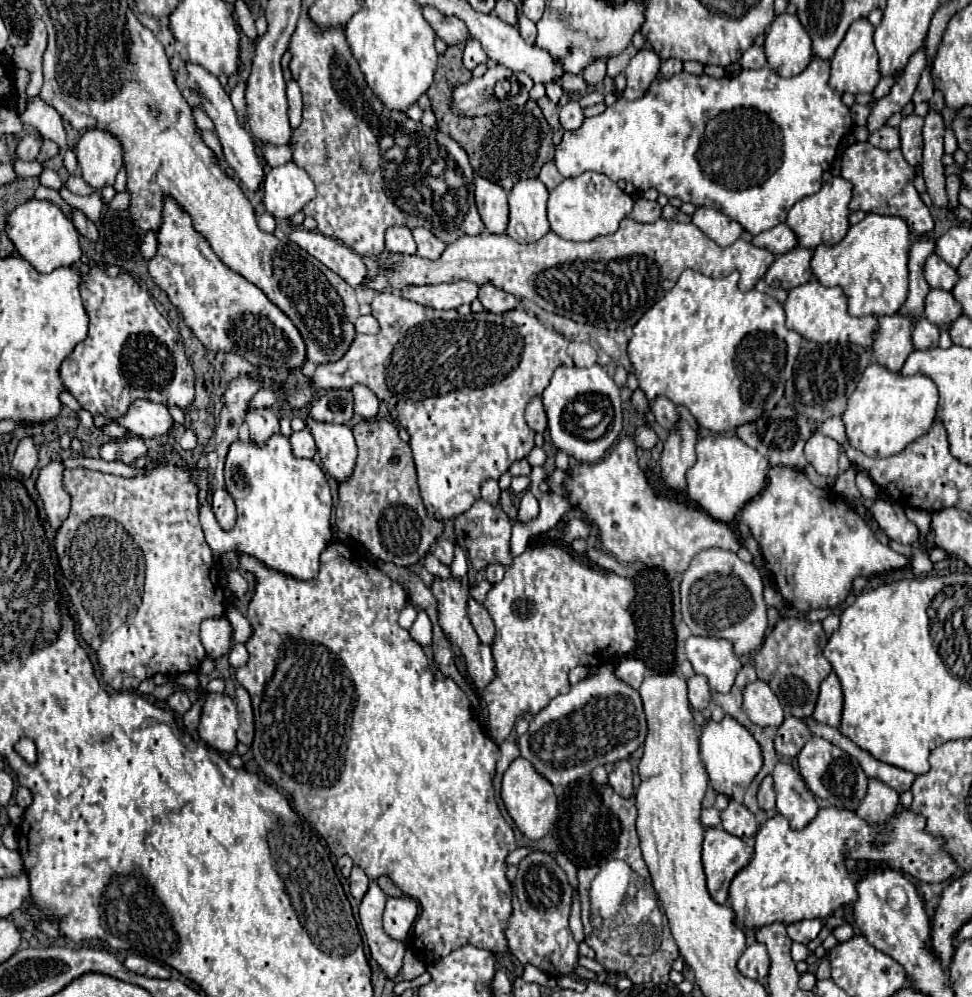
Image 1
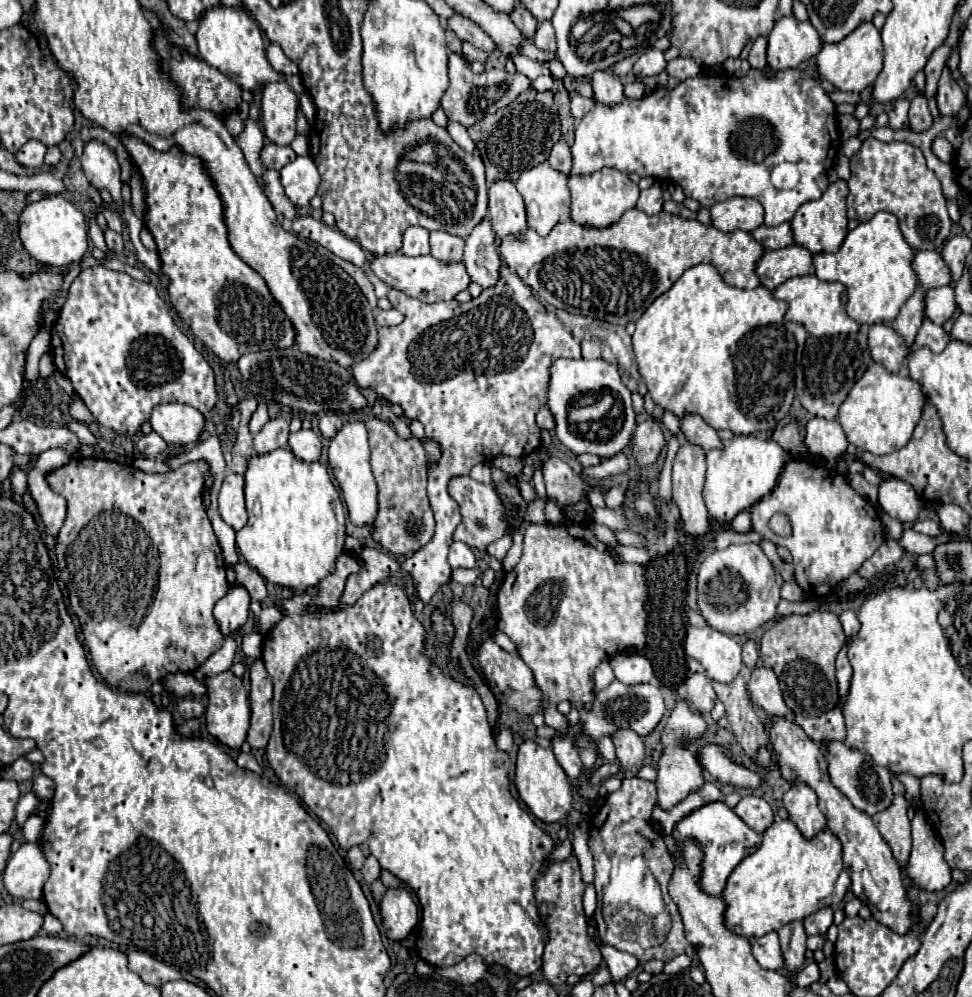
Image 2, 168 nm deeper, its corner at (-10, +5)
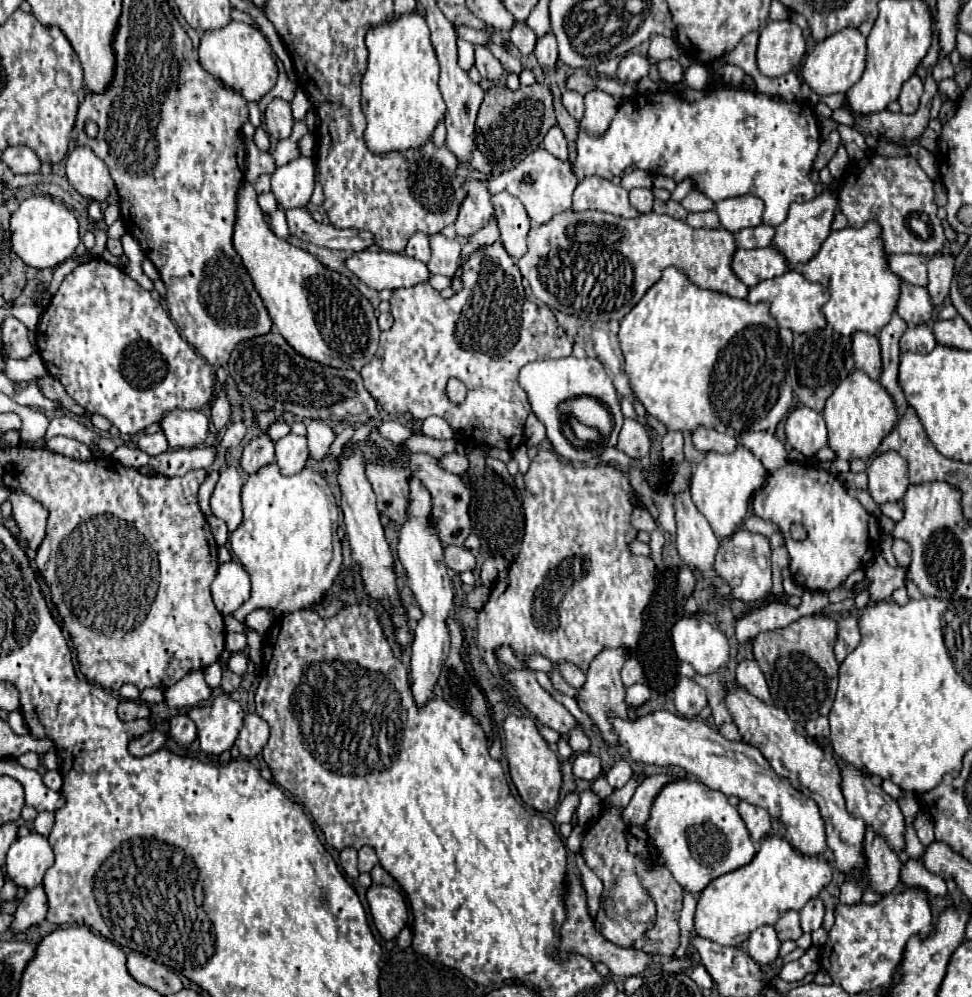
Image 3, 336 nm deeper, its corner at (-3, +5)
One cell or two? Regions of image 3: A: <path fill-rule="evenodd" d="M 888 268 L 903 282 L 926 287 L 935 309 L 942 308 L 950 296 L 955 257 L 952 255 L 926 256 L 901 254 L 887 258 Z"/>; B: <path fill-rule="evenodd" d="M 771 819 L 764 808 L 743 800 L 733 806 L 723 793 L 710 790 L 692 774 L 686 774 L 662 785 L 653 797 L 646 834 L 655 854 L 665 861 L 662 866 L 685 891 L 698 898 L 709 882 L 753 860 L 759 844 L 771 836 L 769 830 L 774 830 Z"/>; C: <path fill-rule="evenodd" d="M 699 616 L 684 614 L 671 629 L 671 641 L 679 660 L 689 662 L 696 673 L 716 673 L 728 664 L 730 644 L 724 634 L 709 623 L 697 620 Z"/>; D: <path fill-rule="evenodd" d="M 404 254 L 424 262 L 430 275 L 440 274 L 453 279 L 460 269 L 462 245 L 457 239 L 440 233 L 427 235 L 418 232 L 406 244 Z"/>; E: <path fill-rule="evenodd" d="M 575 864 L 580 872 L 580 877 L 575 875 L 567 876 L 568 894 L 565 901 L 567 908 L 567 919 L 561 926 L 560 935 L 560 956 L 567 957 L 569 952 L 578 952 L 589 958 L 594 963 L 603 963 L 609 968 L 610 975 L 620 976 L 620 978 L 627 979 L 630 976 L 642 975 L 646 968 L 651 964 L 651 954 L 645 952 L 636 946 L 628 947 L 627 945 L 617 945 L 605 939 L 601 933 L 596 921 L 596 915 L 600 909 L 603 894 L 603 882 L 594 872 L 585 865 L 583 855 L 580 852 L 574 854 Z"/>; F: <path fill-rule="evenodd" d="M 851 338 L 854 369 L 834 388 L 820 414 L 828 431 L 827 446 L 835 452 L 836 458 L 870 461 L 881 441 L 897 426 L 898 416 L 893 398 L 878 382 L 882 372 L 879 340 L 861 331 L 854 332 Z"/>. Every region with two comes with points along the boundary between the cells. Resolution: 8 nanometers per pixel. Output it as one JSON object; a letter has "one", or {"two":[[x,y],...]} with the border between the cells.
{"A":{"two":[[929,258],[926,262],[926,286]]},"B":{"two":[[737,807],[736,809],[746,830],[750,837],[758,844]]},"C":"one","D":{"two":[[430,235],[428,237],[430,257],[426,264]]},"E":{"two":[[580,877],[582,888],[585,892],[588,913],[594,918]]},"F":{"two":[[854,369],[857,368],[870,378],[877,380]]}}

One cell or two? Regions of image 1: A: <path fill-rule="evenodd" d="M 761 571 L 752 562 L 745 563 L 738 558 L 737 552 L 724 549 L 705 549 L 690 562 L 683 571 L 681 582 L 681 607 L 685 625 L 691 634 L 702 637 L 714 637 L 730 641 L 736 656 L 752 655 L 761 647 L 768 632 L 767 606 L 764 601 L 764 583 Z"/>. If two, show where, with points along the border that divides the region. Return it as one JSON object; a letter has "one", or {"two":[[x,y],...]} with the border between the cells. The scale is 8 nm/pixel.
{"A":"one"}

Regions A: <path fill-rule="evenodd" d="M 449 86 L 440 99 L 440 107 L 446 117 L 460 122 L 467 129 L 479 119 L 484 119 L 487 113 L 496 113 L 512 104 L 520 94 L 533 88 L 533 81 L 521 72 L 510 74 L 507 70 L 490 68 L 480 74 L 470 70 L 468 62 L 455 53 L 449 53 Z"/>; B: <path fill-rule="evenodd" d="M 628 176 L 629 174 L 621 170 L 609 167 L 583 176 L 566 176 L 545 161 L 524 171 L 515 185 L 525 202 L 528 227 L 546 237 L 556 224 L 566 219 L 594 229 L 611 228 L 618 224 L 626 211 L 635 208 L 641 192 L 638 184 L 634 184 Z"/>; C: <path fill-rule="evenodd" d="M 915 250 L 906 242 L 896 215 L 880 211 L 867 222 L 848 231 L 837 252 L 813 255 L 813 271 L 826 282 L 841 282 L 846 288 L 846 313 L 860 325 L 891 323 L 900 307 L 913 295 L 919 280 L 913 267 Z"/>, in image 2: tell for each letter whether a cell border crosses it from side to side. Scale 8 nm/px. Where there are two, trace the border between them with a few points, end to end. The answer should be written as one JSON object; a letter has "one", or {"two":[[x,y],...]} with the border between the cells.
{"A":"one","B":{"two":[[569,176],[566,180],[570,194],[569,218]]},"C":"one"}

